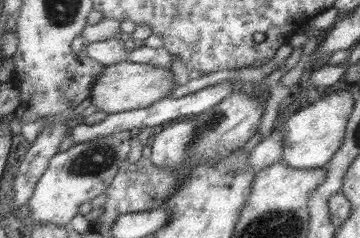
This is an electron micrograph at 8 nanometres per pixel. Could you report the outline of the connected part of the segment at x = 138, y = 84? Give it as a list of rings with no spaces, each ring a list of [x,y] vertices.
[[[124,61],[102,67],[93,81],[89,98],[97,110],[102,110],[108,115],[149,107],[156,100],[169,96],[176,86],[171,70],[164,70],[152,64]]]

